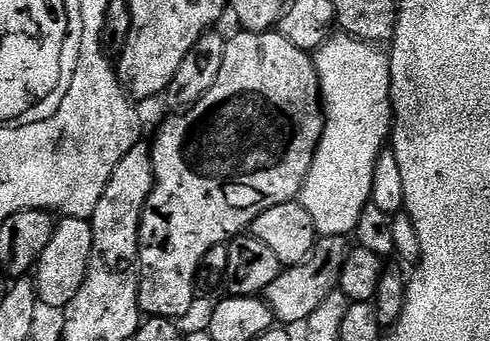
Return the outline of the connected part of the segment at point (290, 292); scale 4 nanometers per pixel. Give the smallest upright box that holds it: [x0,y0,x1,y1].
[264,236,348,325]

